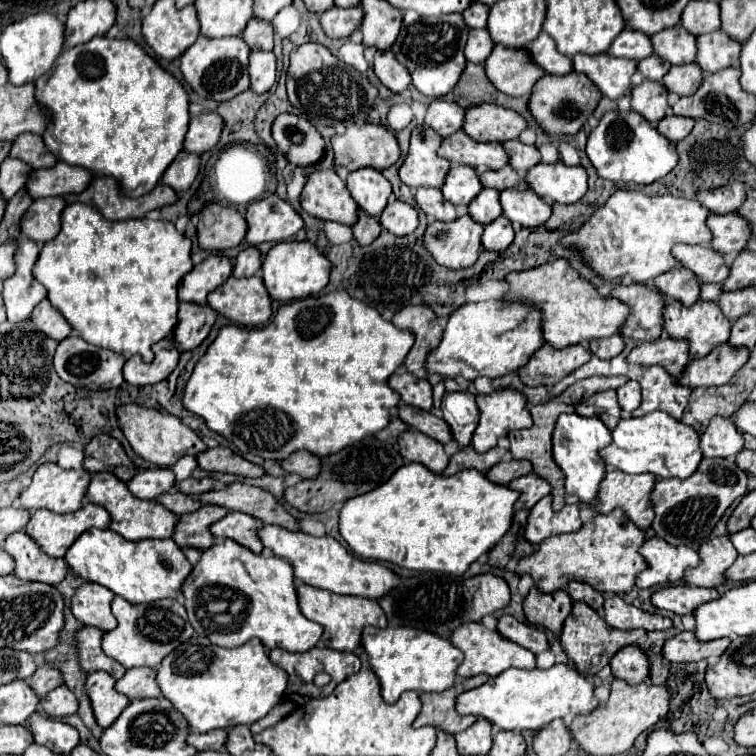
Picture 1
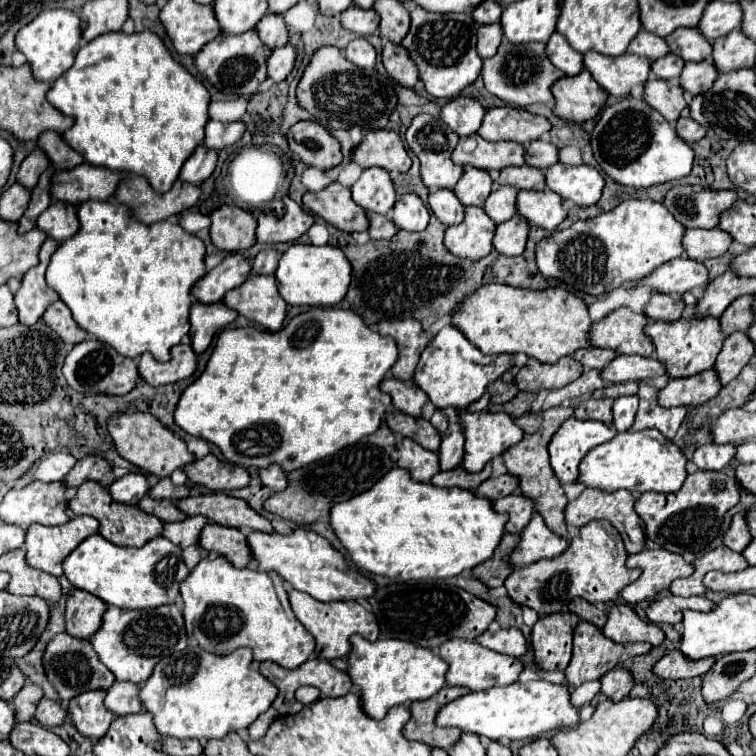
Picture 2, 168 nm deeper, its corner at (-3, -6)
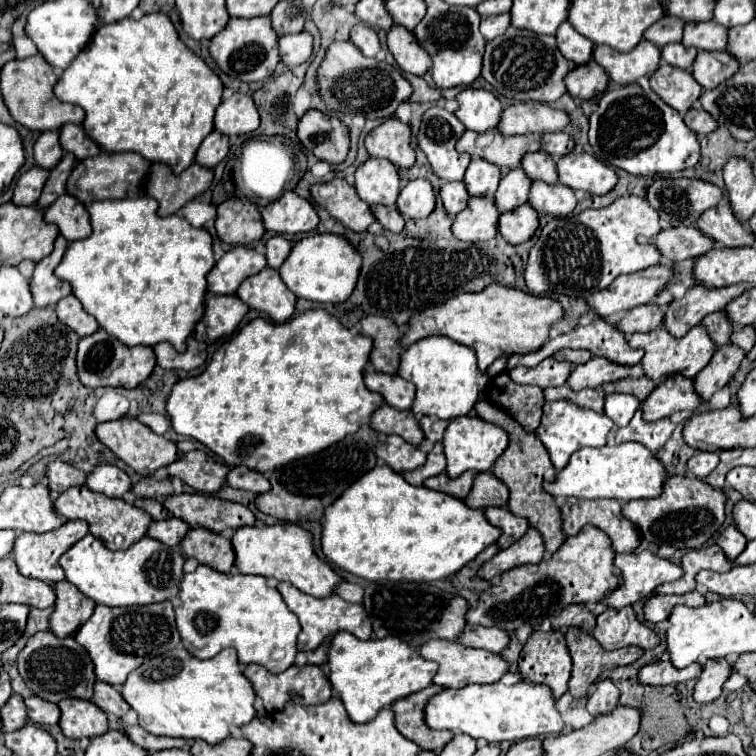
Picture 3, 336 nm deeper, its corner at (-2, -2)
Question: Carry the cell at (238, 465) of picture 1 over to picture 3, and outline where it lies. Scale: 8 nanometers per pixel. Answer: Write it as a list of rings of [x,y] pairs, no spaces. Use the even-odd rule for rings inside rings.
[[[202,450],[182,454],[182,458],[172,462],[166,470],[168,476],[178,476],[184,484],[192,486],[196,492],[210,492],[210,494],[220,490],[228,474],[228,466],[216,462]]]

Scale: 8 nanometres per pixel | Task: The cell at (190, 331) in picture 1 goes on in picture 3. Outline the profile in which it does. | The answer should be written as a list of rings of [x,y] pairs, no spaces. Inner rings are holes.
[[[210,296],[206,300],[206,314],[196,326],[196,338],[212,344],[230,336],[246,312],[248,306],[244,306],[238,296]]]

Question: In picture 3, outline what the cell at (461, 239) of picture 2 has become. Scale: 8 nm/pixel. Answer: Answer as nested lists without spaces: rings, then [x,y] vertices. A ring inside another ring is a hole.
[[[470,198],[466,210],[462,210],[452,226],[458,240],[480,242],[490,240],[498,232],[500,212],[496,210],[494,198]]]

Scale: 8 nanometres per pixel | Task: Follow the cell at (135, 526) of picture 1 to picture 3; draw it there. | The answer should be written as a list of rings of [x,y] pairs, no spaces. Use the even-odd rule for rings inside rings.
[[[76,486],[76,488],[68,488],[66,492],[62,492],[58,496],[58,500],[54,502],[54,510],[64,520],[84,520],[84,522],[88,522],[88,532],[94,538],[98,538],[100,542],[104,542],[104,546],[108,550],[130,548],[130,544],[134,544],[134,542],[138,542],[146,536],[146,530],[152,522],[152,518],[144,510],[126,504],[122,498],[108,498],[104,494],[96,494],[96,492],[88,490],[86,486]]]

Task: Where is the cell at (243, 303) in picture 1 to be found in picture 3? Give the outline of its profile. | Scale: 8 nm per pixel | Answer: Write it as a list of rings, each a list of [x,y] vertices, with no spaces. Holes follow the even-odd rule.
[[[268,266],[252,278],[246,278],[238,288],[238,296],[244,304],[266,312],[276,322],[286,322],[296,306],[296,294],[280,280],[278,270]]]

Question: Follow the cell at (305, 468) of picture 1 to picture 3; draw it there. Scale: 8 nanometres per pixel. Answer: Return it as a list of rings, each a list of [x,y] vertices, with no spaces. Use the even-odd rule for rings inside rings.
[[[246,466],[232,468],[226,476],[226,484],[238,490],[250,490],[254,494],[264,494],[270,490],[270,482],[260,472],[248,470]]]

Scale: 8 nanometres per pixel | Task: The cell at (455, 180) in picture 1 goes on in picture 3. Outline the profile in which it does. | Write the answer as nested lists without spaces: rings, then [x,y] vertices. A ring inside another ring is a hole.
[[[472,160],[466,176],[464,176],[464,184],[470,196],[494,196],[498,182],[502,178],[502,172],[496,164],[488,162],[488,160]]]

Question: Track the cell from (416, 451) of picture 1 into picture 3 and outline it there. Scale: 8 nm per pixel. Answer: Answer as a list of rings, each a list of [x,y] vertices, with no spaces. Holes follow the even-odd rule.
[[[382,436],[376,444],[376,456],[396,472],[414,470],[426,462],[426,454],[400,436]]]

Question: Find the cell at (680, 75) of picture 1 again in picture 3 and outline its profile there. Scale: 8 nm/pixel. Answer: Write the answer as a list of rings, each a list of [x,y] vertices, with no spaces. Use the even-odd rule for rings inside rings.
[[[698,52],[694,62],[694,78],[704,90],[716,88],[720,82],[728,80],[730,74],[740,68],[728,52]]]

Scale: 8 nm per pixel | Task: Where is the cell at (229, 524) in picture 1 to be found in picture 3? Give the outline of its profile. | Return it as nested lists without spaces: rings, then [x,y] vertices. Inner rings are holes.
[[[206,528],[188,530],[180,542],[180,548],[186,558],[196,558],[198,564],[206,564],[218,572],[226,574],[234,566],[234,550],[230,540]]]

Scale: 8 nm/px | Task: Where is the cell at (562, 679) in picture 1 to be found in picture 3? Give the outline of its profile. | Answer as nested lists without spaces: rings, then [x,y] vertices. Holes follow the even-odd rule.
[[[502,682],[468,684],[456,690],[442,690],[428,700],[424,708],[424,722],[432,730],[462,732],[474,740],[484,738],[488,744],[500,744],[504,740],[516,742],[540,734],[558,734],[564,728],[548,686],[530,682],[518,682],[512,686]]]

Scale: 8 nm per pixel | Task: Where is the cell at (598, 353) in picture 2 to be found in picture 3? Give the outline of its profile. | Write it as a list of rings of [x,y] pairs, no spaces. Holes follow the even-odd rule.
[[[562,350],[560,354],[564,356],[564,360],[572,362],[572,364],[584,364],[592,358],[592,354],[588,354],[586,350]]]

